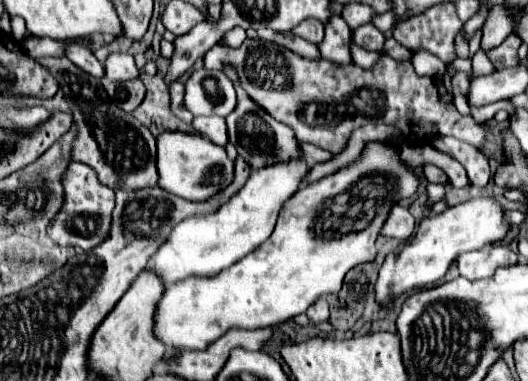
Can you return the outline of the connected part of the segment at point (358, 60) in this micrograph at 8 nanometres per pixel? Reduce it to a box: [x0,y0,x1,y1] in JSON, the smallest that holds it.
[351,38,379,68]

